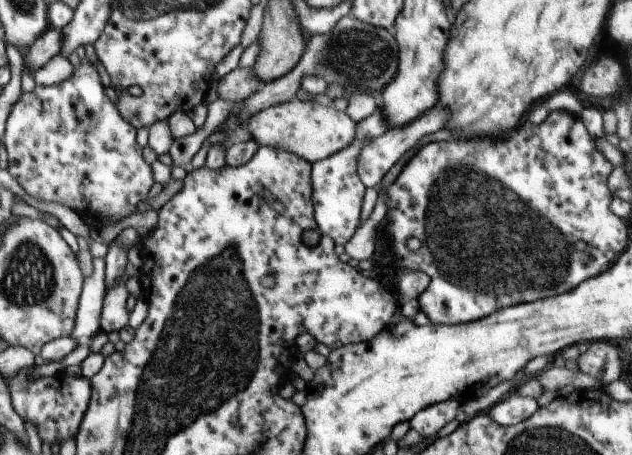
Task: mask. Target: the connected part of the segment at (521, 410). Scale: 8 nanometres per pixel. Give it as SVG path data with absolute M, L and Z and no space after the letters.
M514 394L493 403L486 410L486 414L498 425L513 426L528 419L538 408L535 399Z

